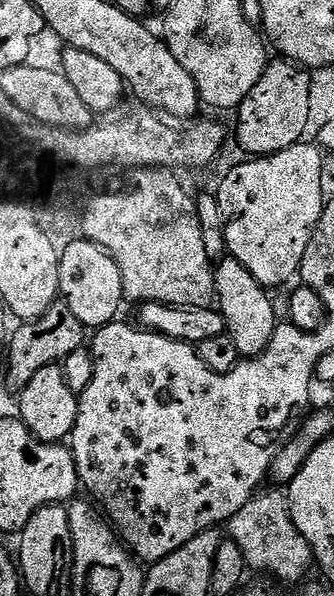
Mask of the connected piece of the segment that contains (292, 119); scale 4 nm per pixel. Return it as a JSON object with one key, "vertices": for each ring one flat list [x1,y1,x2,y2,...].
{"vertices":[[284,58,271,61,252,88,252,94,244,98,236,109,238,115,238,144,250,158,271,156,288,150,301,141,310,128,309,94,311,73]]}

